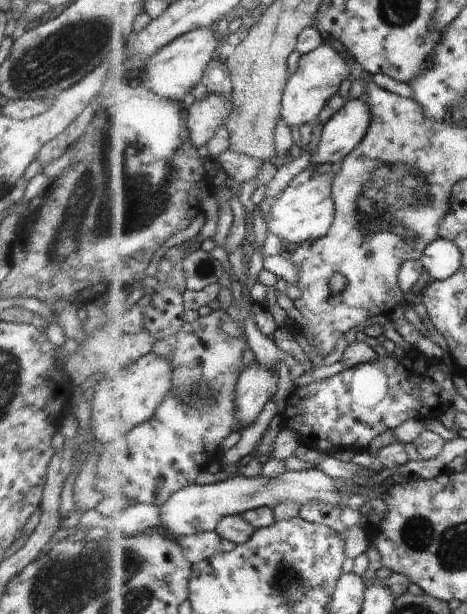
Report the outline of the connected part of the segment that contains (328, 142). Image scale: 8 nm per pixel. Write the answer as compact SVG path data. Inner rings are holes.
M366 98L350 100L323 129L312 163L316 166L332 165L338 161L343 163L361 146L371 126L372 111Z

